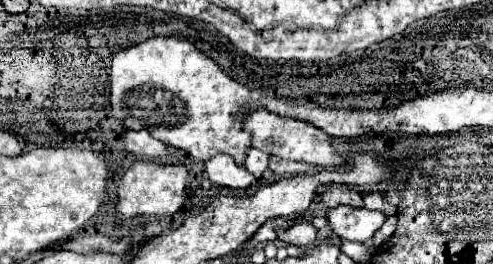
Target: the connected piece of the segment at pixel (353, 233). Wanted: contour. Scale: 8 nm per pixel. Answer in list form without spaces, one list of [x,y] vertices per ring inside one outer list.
[[[345,205],[329,209],[327,219],[333,233],[359,243],[371,243],[375,231],[385,223],[385,215],[381,211],[369,211],[365,207],[353,209]]]

